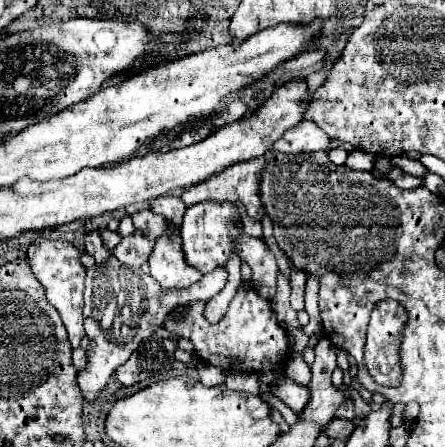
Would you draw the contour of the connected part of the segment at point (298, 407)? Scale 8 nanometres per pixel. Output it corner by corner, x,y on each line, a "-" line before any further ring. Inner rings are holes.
284,379
282,383
278,383
276,387
272,387
272,393
282,399
294,413
300,413
304,411
304,407
308,405
310,401
310,393
306,387
290,381
290,379

